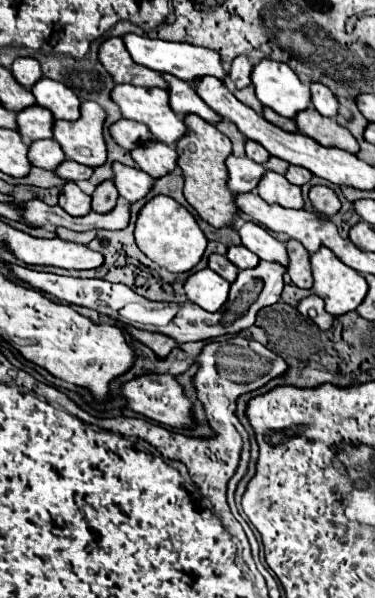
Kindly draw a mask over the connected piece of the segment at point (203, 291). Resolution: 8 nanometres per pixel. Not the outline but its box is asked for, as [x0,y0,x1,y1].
[183,268,229,312]

